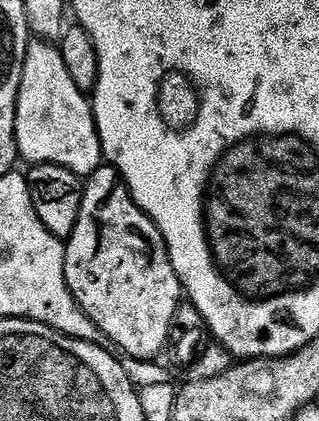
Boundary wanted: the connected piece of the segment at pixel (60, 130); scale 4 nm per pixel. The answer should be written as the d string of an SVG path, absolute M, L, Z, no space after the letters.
M48 41L29 42L26 49L16 106L16 150L25 164L58 165L81 177L93 175L104 159L89 96L74 85L59 46Z

